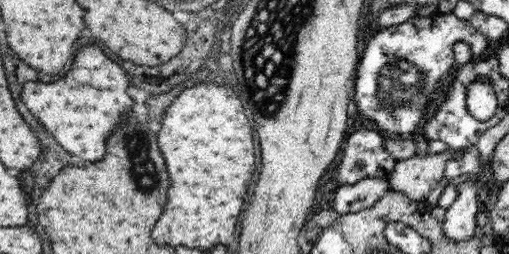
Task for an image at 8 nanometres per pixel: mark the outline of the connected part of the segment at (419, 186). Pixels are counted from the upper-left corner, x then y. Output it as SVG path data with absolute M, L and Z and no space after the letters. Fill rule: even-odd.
M470 146L458 152L448 150L438 154L426 153L414 155L403 161L397 161L387 183L389 190L398 191L415 201L424 201L444 178L446 162L459 159L464 153L478 154L476 146Z

